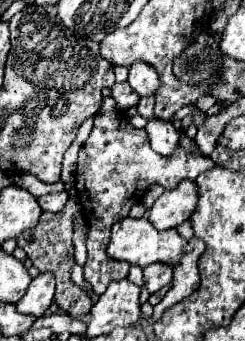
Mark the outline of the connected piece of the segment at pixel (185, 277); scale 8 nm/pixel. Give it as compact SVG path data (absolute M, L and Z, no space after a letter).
M193 237L192 252L188 252L188 256L184 256L184 260L174 268L174 282L172 282L172 288L170 292L154 306L154 316L152 320L160 320L162 318L162 312L166 308L170 308L172 304L184 300L186 296L190 296L196 288L198 288L198 282L200 282L200 276L198 276L198 260L204 252L204 242Z

